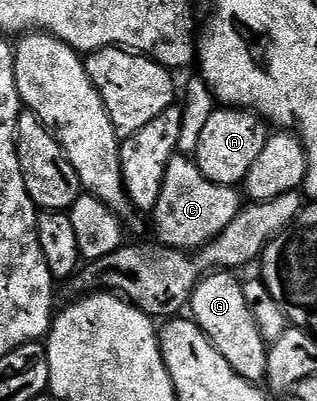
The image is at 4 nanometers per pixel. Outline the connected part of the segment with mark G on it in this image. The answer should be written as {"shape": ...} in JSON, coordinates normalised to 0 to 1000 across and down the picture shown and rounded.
{"shape":[[[735,678],[650,681],[609,721],[609,743],[593,758],[593,771],[609,773],[606,800],[618,803],[621,815],[659,840],[666,858],[691,878],[691,888],[703,888],[703,898],[716,898],[716,908],[729,908],[729,918],[741,918],[741,928],[754,928],[754,938],[767,938],[767,948],[823,958],[842,945],[849,863],[817,828],[817,808],[804,808],[804,788],[779,758],[763,696],[748,696],[741,686],[744,681]]]}

